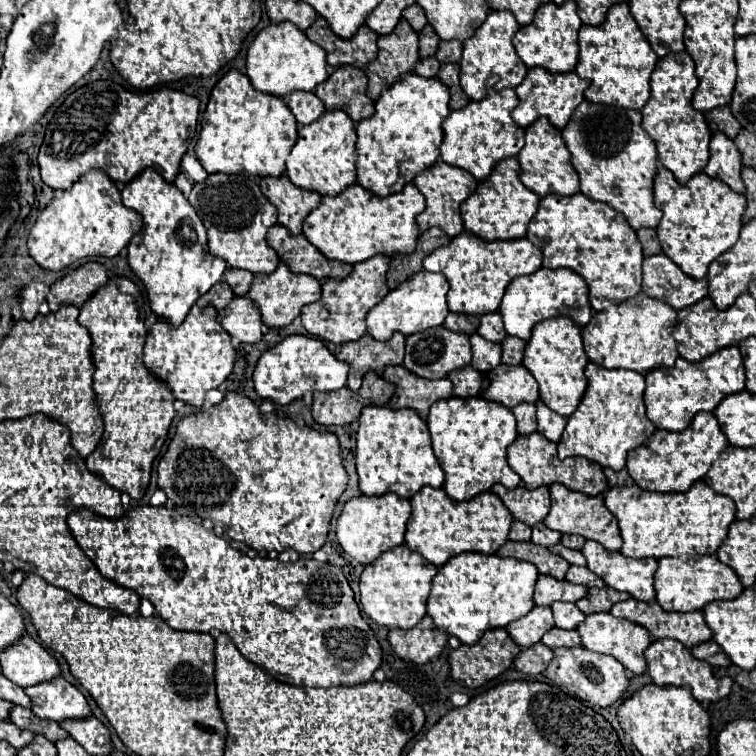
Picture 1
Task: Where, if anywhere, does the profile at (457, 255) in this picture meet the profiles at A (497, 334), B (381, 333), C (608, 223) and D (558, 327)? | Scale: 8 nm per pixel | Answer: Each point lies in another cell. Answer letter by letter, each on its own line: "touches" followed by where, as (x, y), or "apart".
A: touches (488, 312)
B: touches (446, 283)
C: touches (537, 248)
D: apart

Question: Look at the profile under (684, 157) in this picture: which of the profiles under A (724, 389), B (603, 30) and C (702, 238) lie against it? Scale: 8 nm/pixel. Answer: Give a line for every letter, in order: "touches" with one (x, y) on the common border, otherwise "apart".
A: apart
B: touches (650, 84)
C: touches (675, 176)

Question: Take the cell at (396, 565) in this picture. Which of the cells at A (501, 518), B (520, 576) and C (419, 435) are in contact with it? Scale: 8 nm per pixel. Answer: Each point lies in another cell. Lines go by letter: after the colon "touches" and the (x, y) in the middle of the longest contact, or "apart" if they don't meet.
A: touches (420, 554)
B: touches (430, 590)
C: apart

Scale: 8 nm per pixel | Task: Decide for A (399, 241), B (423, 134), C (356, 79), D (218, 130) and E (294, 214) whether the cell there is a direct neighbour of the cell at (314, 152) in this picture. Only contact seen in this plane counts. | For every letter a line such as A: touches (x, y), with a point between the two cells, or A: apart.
A: touches (340, 192)
B: touches (356, 151)
C: touches (344, 111)
D: touches (290, 150)
E: touches (302, 186)

